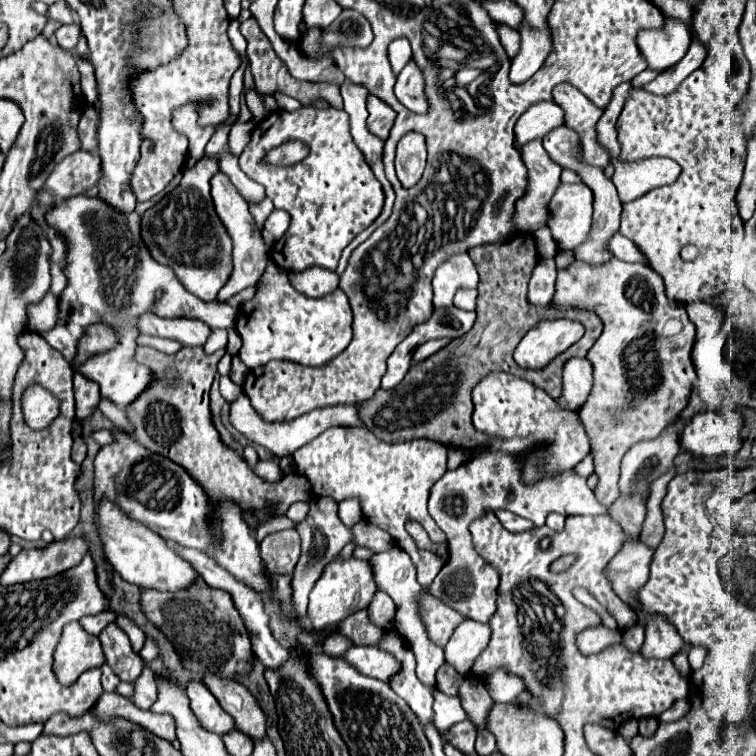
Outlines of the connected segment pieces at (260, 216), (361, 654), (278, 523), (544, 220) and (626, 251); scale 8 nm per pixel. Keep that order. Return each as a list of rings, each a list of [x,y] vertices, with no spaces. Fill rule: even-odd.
[[[264,198],[262,202],[258,202],[256,206],[250,206],[250,214],[254,216],[254,220],[256,220],[256,224],[258,224],[258,228],[262,228],[262,224],[264,224],[264,220],[268,218],[268,214],[274,210],[274,204],[272,204],[272,200],[270,198]]]
[[[352,646],[344,654],[344,660],[364,676],[370,676],[382,682],[390,682],[392,674],[400,672],[400,664],[396,662],[396,658],[392,658],[392,654],[388,654],[386,650],[380,650],[378,646]]]
[[[280,516],[280,517],[273,517],[268,520],[265,520],[265,522],[261,523],[261,526],[257,528],[255,531],[255,539],[258,543],[260,543],[268,534],[295,528],[297,523],[293,522],[286,516]]]
[[[532,140],[528,144],[522,146],[522,160],[528,168],[528,190],[526,194],[516,202],[516,214],[514,214],[514,224],[516,230],[520,232],[534,232],[540,226],[548,224],[548,202],[552,198],[552,194],[556,192],[556,186],[560,186],[560,172],[562,168],[552,162],[552,158],[548,158],[548,152],[542,148],[542,140]]]
[[[618,231],[612,240],[608,242],[612,254],[620,260],[626,260],[626,262],[638,262],[638,264],[648,264],[648,260],[644,258],[644,254],[640,254],[640,250],[634,246],[634,242],[630,242],[628,238],[624,238]]]

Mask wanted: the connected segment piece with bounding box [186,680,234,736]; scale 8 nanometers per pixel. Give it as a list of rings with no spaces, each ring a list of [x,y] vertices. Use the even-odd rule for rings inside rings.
[[[200,680],[198,682],[188,682],[186,684],[186,694],[190,698],[192,712],[198,716],[200,724],[206,730],[224,736],[226,732],[230,732],[234,728],[232,716],[218,706],[212,692]]]

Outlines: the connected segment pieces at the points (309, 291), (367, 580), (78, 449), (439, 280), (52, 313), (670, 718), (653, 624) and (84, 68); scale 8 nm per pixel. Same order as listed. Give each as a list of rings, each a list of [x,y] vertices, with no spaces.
[[[318,266],[306,268],[304,272],[290,272],[289,279],[308,298],[322,298],[338,288],[338,274]]]
[[[354,556],[346,560],[336,558],[332,564],[324,568],[322,578],[314,584],[310,592],[308,618],[312,620],[312,628],[328,628],[336,622],[342,622],[346,616],[366,608],[372,602],[376,590],[378,588],[372,578],[372,564],[368,560],[358,560]]]
[[[80,436],[74,440],[74,448],[72,448],[72,460],[82,464],[82,460],[86,458],[86,440]]]
[[[462,252],[442,262],[434,272],[432,286],[434,286],[434,306],[436,308],[450,308],[452,298],[460,286],[476,288],[478,272],[470,256]]]
[[[46,292],[46,296],[40,302],[26,306],[26,314],[28,314],[28,328],[32,332],[44,334],[44,330],[56,326],[58,298],[52,292]]]
[[[676,700],[658,720],[662,720],[662,722],[676,722],[676,720],[680,720],[688,710],[690,710],[690,702],[688,702],[688,700]]]
[[[656,616],[646,622],[646,646],[642,644],[640,654],[646,658],[672,658],[684,648],[684,640],[676,634],[664,618]]]
[[[76,56],[76,62],[78,62],[78,66],[80,66],[80,74],[82,74],[82,92],[84,92],[84,98],[86,98],[86,102],[88,104],[94,104],[96,102],[96,94],[98,94],[98,90],[96,90],[96,80],[94,80],[94,68],[92,68],[92,64],[86,60],[82,60],[82,58],[78,58]]]

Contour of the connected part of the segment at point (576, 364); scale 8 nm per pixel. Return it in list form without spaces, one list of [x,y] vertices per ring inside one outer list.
[[[570,358],[564,364],[564,394],[558,398],[558,404],[568,410],[580,408],[594,382],[594,370],[586,358]]]

